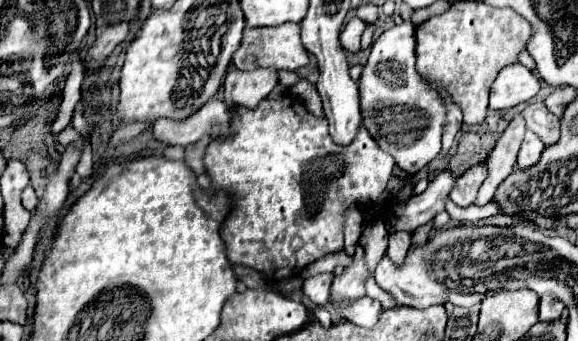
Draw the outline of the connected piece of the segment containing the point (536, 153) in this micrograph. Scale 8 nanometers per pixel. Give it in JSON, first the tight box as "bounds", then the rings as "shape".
{"bounds":[518,131,546,169],"shape":[[[526,131],[526,137],[524,137],[520,153],[518,153],[518,167],[530,169],[532,165],[536,165],[540,161],[540,155],[544,149],[546,149],[546,145],[532,131]]]}

